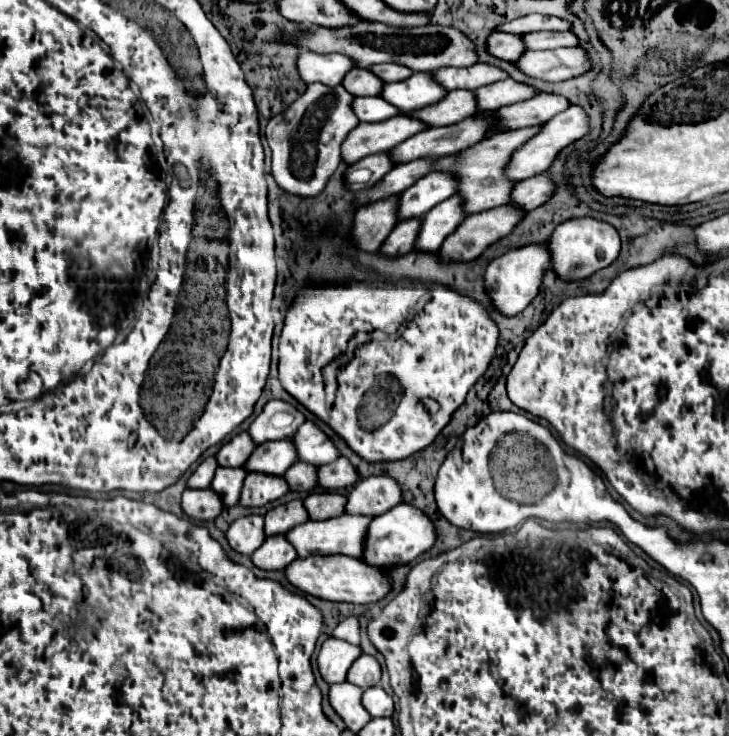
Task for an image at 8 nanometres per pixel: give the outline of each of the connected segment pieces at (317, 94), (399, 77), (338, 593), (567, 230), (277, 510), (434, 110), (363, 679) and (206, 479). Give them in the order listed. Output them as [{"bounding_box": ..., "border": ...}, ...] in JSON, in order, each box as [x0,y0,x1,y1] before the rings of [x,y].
[{"bounding_box":[265,83,359,199],"border":[[[313,83],[281,115],[275,115],[267,123],[265,137],[273,151],[273,179],[285,193],[303,199],[323,193],[329,177],[341,163],[339,147],[343,139],[359,125],[351,109],[351,101],[353,95],[349,95],[341,85],[327,87]]]},{"bounding_box":[371,63,413,83],"border":[[[383,63],[383,65],[373,65],[371,71],[381,77],[385,83],[393,83],[393,81],[405,81],[409,79],[409,75],[413,75],[407,67],[401,67],[397,63]]]},{"bounding_box":[285,555,389,603],"border":[[[325,555],[325,557],[307,557],[295,559],[285,567],[287,581],[297,587],[299,591],[325,599],[325,601],[339,601],[339,603],[375,603],[389,593],[389,577],[383,569],[365,565],[361,559],[345,557],[345,555]]]},{"bounding_box":[547,217,621,281],"border":[[[583,217],[583,219],[571,219],[561,223],[551,235],[547,247],[551,253],[551,269],[557,273],[557,277],[563,281],[567,279],[577,281],[577,279],[587,279],[595,271],[609,267],[619,255],[621,239],[611,225]]]},{"bounding_box":[265,501,309,537],"border":[[[291,501],[287,505],[279,505],[279,507],[273,507],[267,511],[265,515],[265,535],[271,537],[271,535],[285,535],[287,531],[291,531],[293,527],[305,523],[309,517],[307,517],[307,511],[303,507],[301,501]]]},{"bounding_box":[405,91,477,127],"border":[[[449,91],[441,103],[433,103],[433,107],[421,107],[421,111],[405,113],[409,117],[417,117],[417,121],[427,127],[445,127],[455,125],[467,117],[477,113],[477,103],[473,91]]]},{"bounding_box":[347,655,381,689],"border":[[[361,655],[353,663],[353,667],[349,667],[349,671],[347,671],[347,681],[361,689],[377,685],[379,679],[381,679],[381,667],[379,667],[377,659],[371,655]]]},{"bounding_box":[187,457,217,489],"border":[[[215,457],[205,459],[205,461],[193,471],[193,475],[189,477],[187,487],[189,487],[189,489],[207,489],[209,483],[211,483],[211,479],[213,479],[213,475],[215,475],[215,469],[217,469]]]}]

